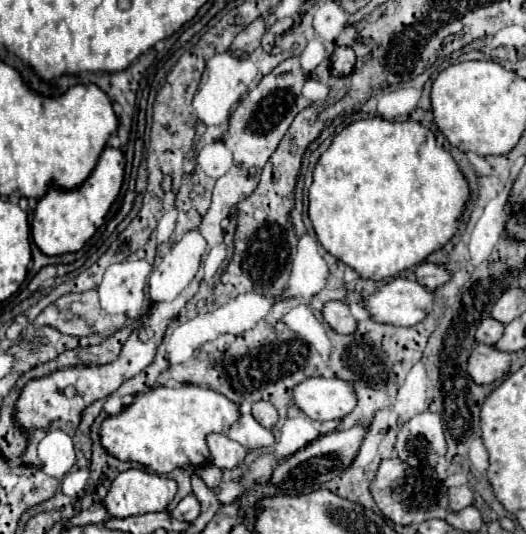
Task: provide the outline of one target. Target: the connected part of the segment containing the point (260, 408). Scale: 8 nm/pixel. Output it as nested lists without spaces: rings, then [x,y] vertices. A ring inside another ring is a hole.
[[[255,402],[255,404],[253,404],[253,416],[255,416],[255,420],[257,420],[261,426],[265,426],[265,428],[269,428],[269,430],[275,426],[275,422],[277,422],[277,418],[279,418],[277,410],[275,410],[273,404],[269,404],[269,402]]]

